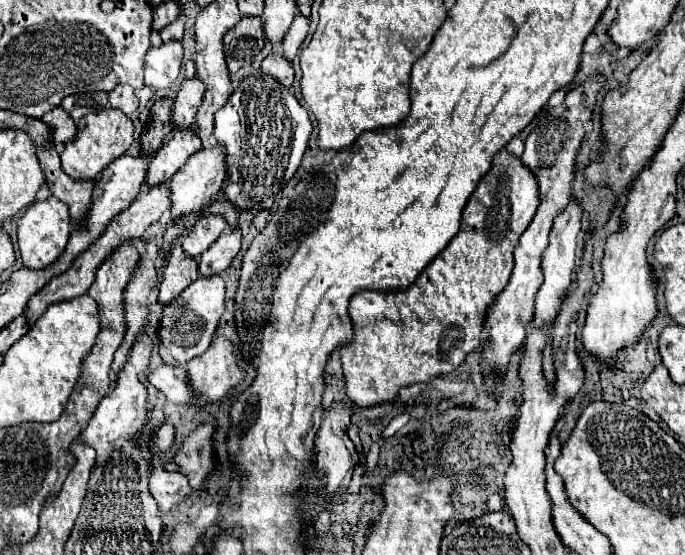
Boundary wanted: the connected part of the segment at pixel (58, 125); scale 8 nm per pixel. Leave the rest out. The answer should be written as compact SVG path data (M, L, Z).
M61 106L53 108L51 112L47 112L41 120L51 128L51 142L55 146L61 144L61 142L65 142L65 140L71 140L77 134L75 122L67 116L67 112L63 112Z

